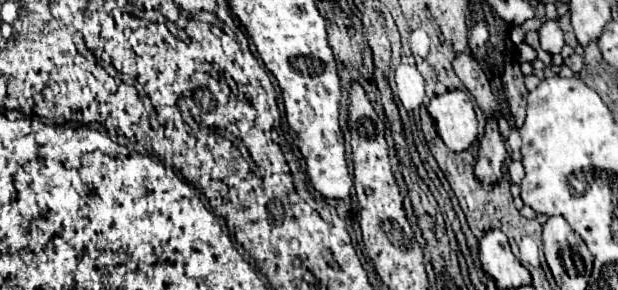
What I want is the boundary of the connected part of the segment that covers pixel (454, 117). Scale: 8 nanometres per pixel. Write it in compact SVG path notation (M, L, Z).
M451 90L443 96L435 96L427 110L433 116L437 132L449 150L463 152L477 140L477 118L473 102L465 92Z

